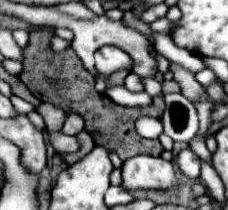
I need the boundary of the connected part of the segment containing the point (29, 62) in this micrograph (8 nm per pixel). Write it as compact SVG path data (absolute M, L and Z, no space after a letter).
M34 29L30 31L30 41L28 45L22 49L24 53L24 69L20 73L20 81L30 89L30 93L34 97L38 97L40 101L48 101L60 109L68 111L76 111L78 115L84 117L86 121L86 131L88 133L102 133L108 139L108 151L116 151L120 155L122 161L134 157L134 155L152 155L152 157L160 157L162 153L162 145L158 139L146 139L140 137L134 129L134 121L138 117L142 117L146 111L150 117L160 117L164 111L164 95L168 93L180 93L178 83L172 81L164 81L162 83L162 95L154 97L152 103L148 105L148 109L144 107L122 107L116 105L114 101L110 101L106 95L98 93L94 89L94 77L92 73L88 73L84 69L84 65L80 63L80 59L76 57L76 53L68 47L62 53L54 53L50 49L50 39L52 39L52 31L48 29Z

